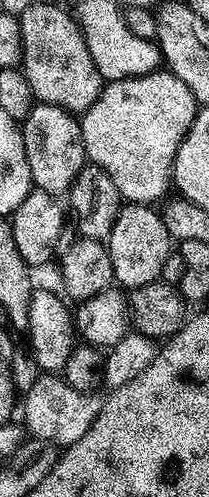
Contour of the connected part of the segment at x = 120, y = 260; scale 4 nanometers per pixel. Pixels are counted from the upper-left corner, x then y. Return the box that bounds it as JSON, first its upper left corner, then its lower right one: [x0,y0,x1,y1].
[105,203,173,289]

